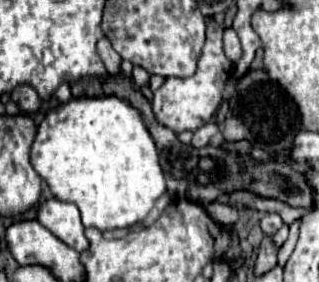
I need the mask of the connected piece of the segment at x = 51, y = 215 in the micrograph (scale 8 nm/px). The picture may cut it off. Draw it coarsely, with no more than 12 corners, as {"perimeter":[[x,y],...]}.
{"perimeter":[[48,198],[38,222],[70,248],[88,240],[76,204]]}

